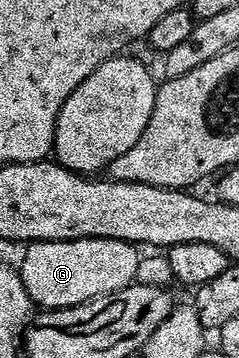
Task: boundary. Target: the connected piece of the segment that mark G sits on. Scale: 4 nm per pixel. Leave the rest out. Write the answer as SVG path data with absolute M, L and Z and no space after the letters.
M79 239L65 243L33 243L27 248L24 264L18 267L26 293L37 308L58 311L66 307L77 307L94 301L103 295L118 293L136 283L136 274L142 255L133 244L113 239Z

